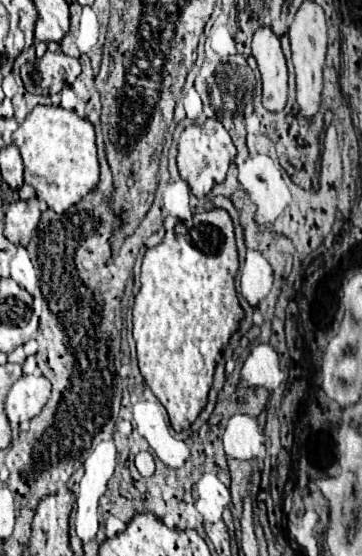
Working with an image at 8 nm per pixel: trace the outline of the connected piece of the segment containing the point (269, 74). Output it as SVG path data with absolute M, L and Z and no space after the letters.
M259 27L253 35L253 57L257 59L263 81L263 105L269 111L281 111L287 103L287 63L281 51L279 37L269 27Z

